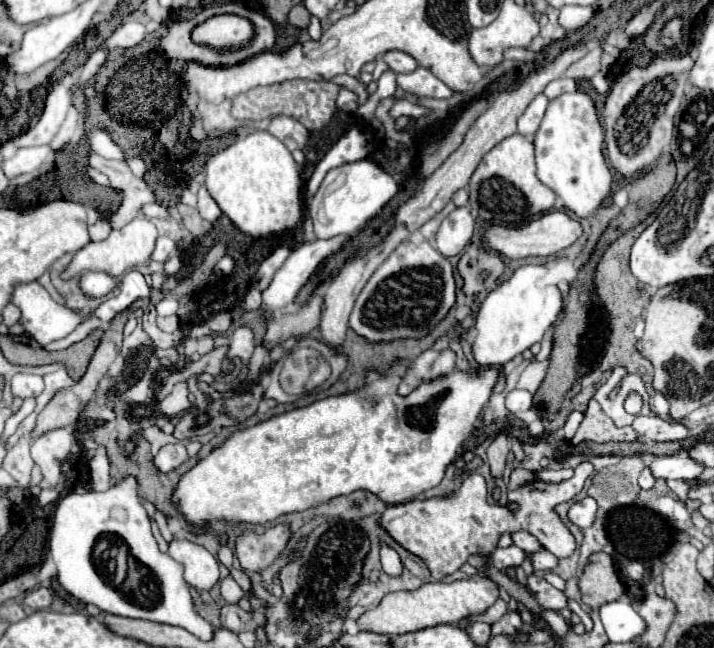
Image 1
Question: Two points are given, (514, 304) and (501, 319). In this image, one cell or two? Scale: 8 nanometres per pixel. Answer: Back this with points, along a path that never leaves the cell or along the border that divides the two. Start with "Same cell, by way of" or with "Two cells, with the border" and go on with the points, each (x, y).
Same cell, by way of (506, 312)

